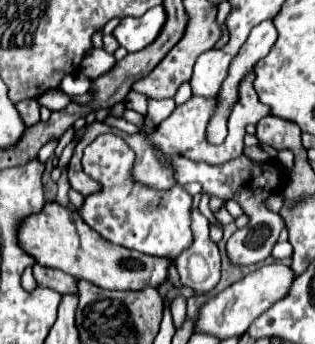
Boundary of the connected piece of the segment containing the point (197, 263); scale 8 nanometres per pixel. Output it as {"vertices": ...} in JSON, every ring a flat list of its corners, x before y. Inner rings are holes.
{"vertices":[[192,208,192,232,194,242,176,258,176,270,180,282,194,288,196,294,206,294,220,280,220,250,208,234,208,220]]}

